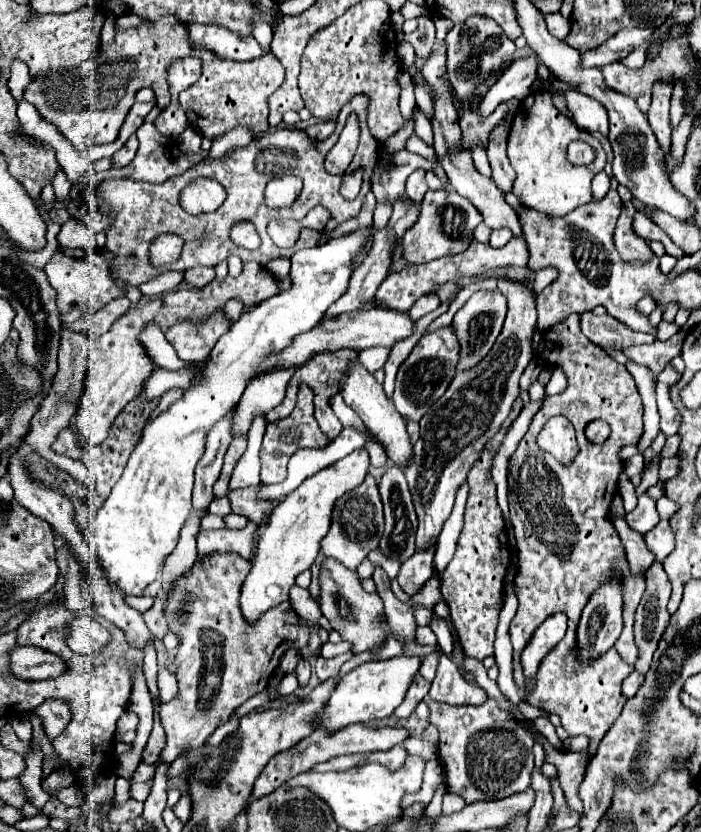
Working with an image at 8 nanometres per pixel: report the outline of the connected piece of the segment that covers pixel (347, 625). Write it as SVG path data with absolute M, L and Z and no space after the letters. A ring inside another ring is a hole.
M326 558L320 574L320 584L320 610L328 618L330 626L342 636L342 640L352 644L352 654L376 652L378 646L384 646L386 632L382 630L382 624L386 622L386 616L382 602L380 598L376 598L376 594L368 594L360 586L360 578L354 570L346 568L333 558Z

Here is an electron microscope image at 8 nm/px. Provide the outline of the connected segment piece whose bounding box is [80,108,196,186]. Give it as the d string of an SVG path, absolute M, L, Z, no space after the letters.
M154 108L146 116L144 124L138 128L138 152L136 152L136 158L128 166L124 166L124 168L110 168L103 172L96 172L92 168L84 176L80 176L80 182L84 185L89 185L95 180L94 186L96 186L102 180L106 180L106 178L132 178L132 180L144 180L144 182L152 182L152 184L162 184L164 180L168 180L168 178L172 178L176 174L182 174L188 168L192 168L196 164L194 162L194 152L184 152L184 150L178 148L178 142L170 140L168 136L158 134L158 130L154 128L154 122L152 122L156 116L158 116L158 108Z

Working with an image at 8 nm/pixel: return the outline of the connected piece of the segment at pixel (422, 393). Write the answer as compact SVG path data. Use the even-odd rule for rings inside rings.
M452 326L422 336L412 354L402 362L396 376L396 390L392 394L392 402L406 422L410 420L418 422L428 412L428 408L432 408L432 404L446 392L448 384L456 374L458 360L460 360L460 344L456 342Z

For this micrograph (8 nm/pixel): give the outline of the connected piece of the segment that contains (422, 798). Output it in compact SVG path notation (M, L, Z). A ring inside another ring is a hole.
M432 759L426 762L421 790L415 794L407 794L403 797L401 807L406 808L420 802L428 805L432 800L440 782L442 781L442 767L438 760Z

